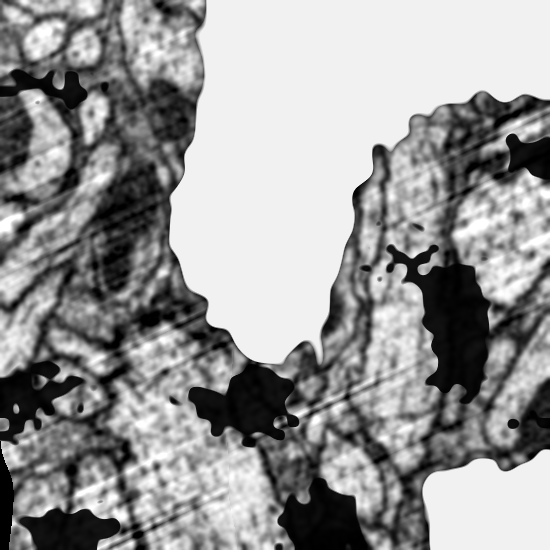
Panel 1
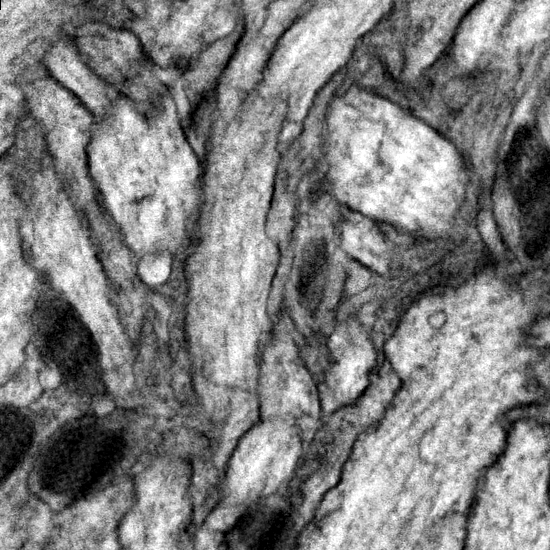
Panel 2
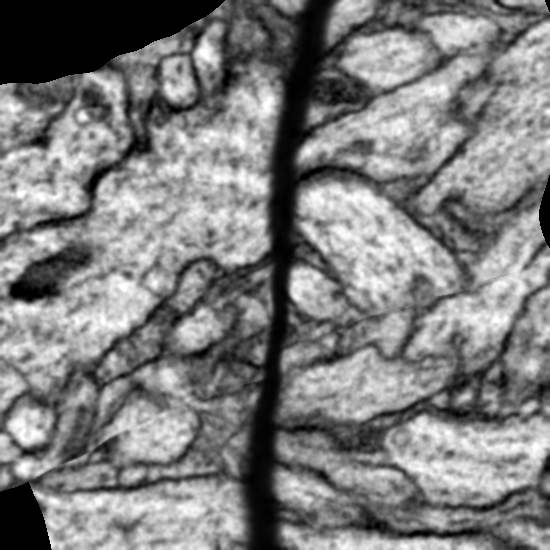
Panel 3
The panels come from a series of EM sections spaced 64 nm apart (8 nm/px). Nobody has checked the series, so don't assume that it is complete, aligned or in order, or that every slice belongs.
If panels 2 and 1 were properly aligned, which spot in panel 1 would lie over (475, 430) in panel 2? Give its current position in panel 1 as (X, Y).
(150, 466)

